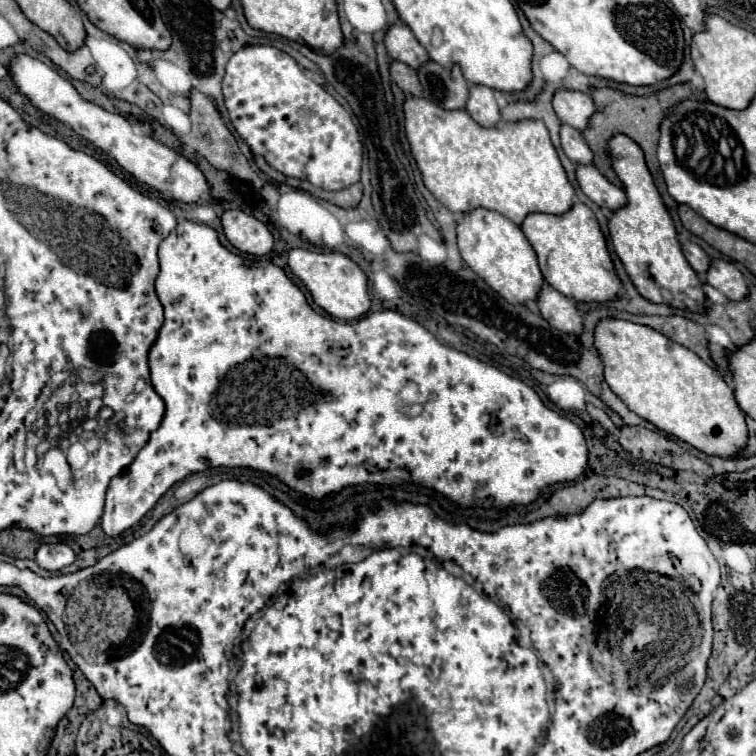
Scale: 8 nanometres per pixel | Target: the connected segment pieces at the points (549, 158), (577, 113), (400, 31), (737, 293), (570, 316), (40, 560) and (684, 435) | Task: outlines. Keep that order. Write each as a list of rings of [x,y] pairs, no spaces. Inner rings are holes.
[[[409,96],[405,100],[405,134],[411,144],[413,158],[421,170],[423,184],[427,190],[451,212],[467,214],[475,208],[487,208],[503,214],[517,226],[529,214],[565,214],[575,204],[575,188],[571,186],[563,164],[557,156],[557,150],[551,144],[549,132],[539,120],[523,120],[519,124],[499,122],[495,128],[483,128],[467,116],[467,112],[443,112],[437,104],[431,104],[425,98]]]
[[[559,90],[555,94],[555,112],[563,124],[583,132],[589,126],[589,118],[595,114],[595,102],[589,94]]]
[[[395,24],[389,28],[385,46],[393,60],[403,62],[403,64],[411,66],[413,70],[419,70],[429,60],[427,50],[419,44],[415,34],[405,24]]]
[[[713,260],[707,272],[707,284],[723,292],[729,300],[743,300],[747,296],[747,282],[737,266],[729,260]]]
[[[545,286],[537,300],[541,316],[561,332],[581,336],[583,334],[583,316],[579,314],[573,300],[559,294],[551,286]]]
[[[55,542],[55,544],[41,544],[39,550],[37,550],[37,564],[45,570],[61,570],[69,564],[73,564],[75,560],[75,554],[73,550],[67,546],[67,544],[61,544],[61,542]]]
[[[627,320],[599,322],[595,346],[605,364],[607,384],[629,410],[699,452],[719,458],[739,458],[749,440],[745,412],[739,408],[733,388],[695,352],[671,342],[653,328]]]

